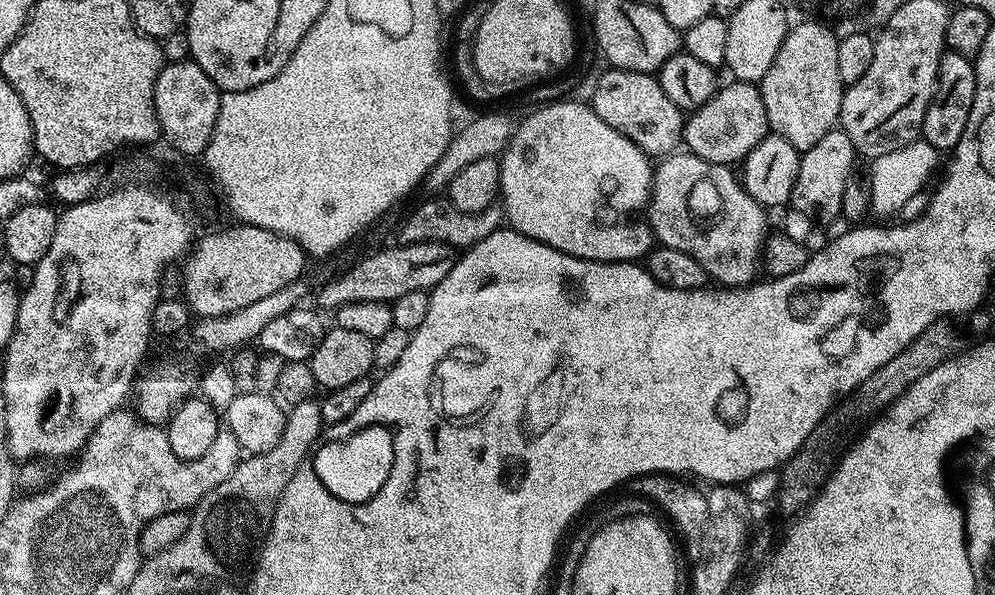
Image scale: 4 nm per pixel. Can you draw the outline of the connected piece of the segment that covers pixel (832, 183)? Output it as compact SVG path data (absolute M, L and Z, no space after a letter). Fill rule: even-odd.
M833 130L822 134L822 138L818 138L818 142L814 142L814 146L810 146L810 150L806 150L801 155L798 178L794 182L794 190L790 201L791 207L794 206L802 215L809 216L812 222L824 222L820 220L835 221L842 213L842 194L846 191L847 179L850 178L851 170L857 160L856 148L842 130Z

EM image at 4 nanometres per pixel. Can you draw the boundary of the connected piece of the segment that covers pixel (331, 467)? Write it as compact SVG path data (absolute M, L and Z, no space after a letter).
M368 425L346 439L323 441L313 453L312 465L319 481L340 501L363 504L382 488L393 466L393 431L385 425Z

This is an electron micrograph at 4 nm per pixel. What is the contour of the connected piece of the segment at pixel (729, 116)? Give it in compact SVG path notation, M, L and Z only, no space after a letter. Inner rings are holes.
M752 82L731 83L717 87L711 99L685 119L683 143L687 151L706 162L736 166L769 135L770 129L759 87Z

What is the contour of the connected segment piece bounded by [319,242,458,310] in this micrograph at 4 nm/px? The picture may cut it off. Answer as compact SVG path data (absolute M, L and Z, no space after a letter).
M396 242L393 244L393 248L380 248L377 252L362 257L337 280L322 285L319 307L335 310L350 302L366 300L386 304L402 298L402 294L410 294L410 290L434 289L438 286L438 282L442 282L442 278L446 278L446 274L450 274L450 270L458 259L457 253L448 244L438 242L418 242L417 244Z

